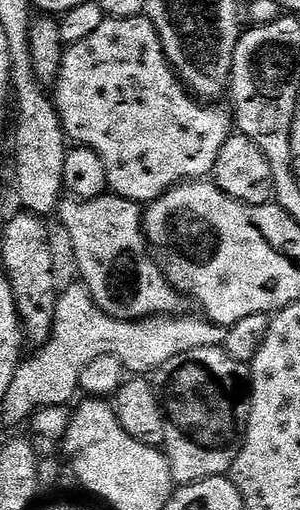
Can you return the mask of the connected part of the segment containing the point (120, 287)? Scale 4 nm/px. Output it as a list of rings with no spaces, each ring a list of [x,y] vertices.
[[[105,193],[100,198],[60,201],[57,218],[63,221],[67,234],[71,237],[71,250],[79,265],[82,285],[87,287],[91,299],[109,316],[126,322],[137,322],[141,318],[171,316],[181,301],[181,295],[168,282],[158,261],[149,253],[147,239],[143,233],[143,215],[140,203],[120,198],[118,194]]]

